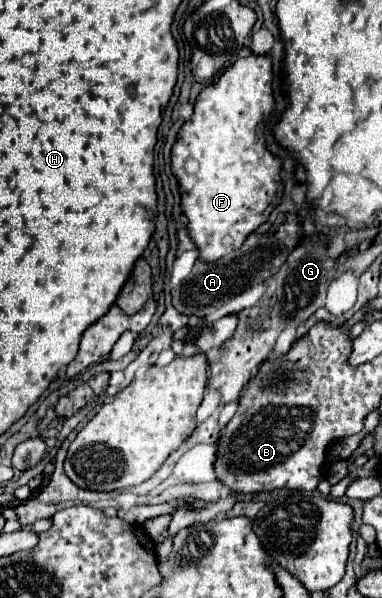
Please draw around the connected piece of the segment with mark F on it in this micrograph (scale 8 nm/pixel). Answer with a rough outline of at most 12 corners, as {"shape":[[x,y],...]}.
{"shape":[[237,59],[171,151],[199,259],[279,205],[273,63]]}

